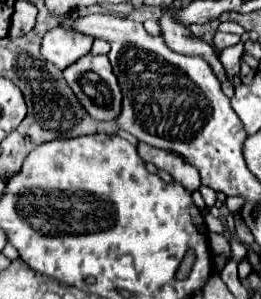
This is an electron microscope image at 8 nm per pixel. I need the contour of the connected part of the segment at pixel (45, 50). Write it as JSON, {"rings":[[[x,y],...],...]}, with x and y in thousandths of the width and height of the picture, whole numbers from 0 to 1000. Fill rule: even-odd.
{"rings":[[[203,94],[165,120],[157,140],[157,187],[211,214],[226,234],[249,234],[257,221],[287,214],[303,194],[318,194],[349,167],[356,134],[241,94]]]}

